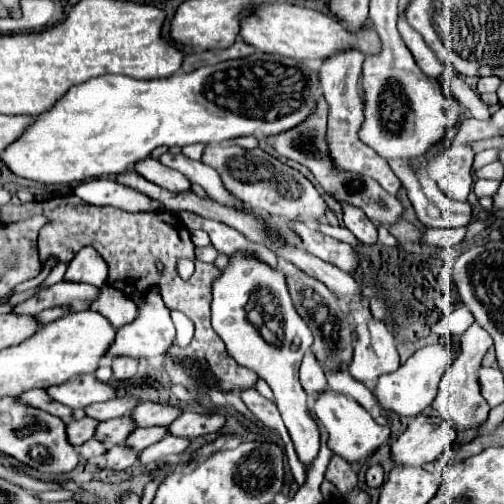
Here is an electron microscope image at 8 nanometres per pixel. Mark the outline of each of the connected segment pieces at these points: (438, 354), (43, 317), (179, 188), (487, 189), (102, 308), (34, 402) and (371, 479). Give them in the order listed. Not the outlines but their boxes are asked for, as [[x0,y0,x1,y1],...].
[[373,342,455,416],[35,306,67,326],[131,156,189,192],[473,180,499,198],[87,286,137,328],[19,388,71,422],[365,464,383,488]]

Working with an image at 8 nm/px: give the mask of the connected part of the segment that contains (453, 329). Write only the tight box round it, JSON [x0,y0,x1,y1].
[433,306,473,338]

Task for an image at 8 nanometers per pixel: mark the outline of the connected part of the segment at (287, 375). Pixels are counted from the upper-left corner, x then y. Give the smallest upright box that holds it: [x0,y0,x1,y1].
[211,250,319,468]

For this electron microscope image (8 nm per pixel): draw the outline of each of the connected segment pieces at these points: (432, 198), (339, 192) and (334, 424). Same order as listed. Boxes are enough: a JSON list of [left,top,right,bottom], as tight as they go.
[[387,158,471,228],[271,96,405,226],[313,390,389,462]]

